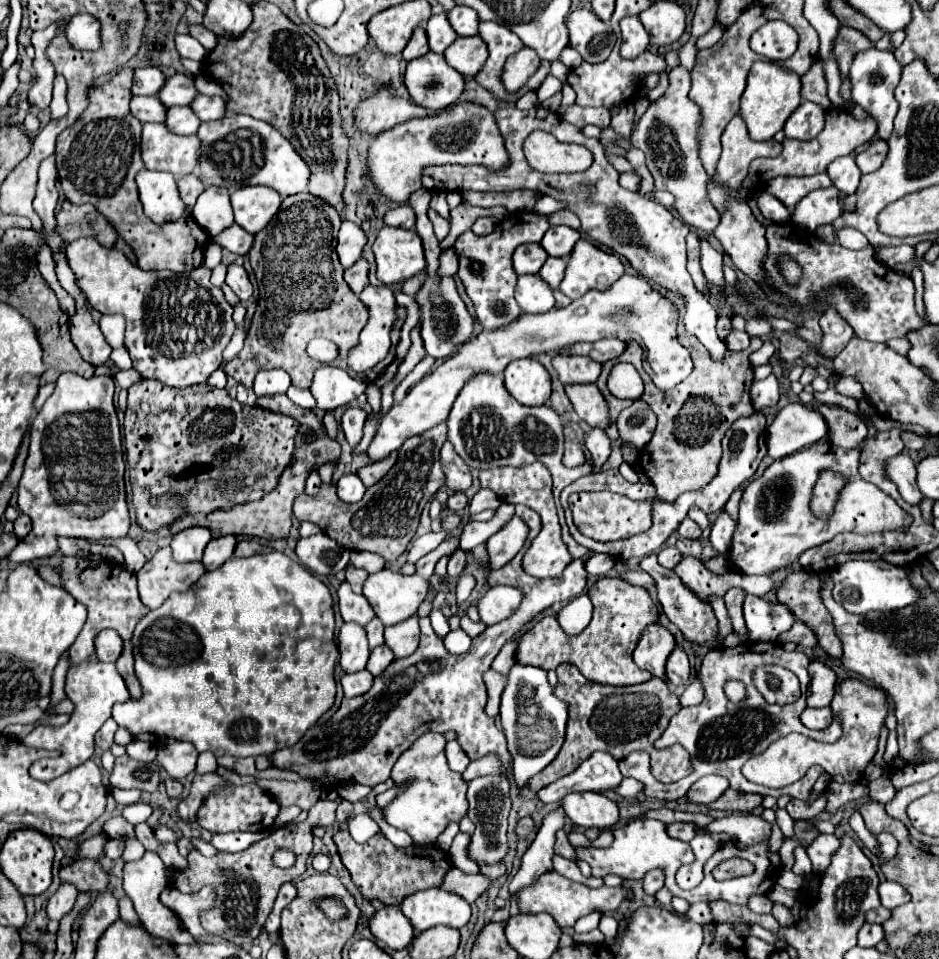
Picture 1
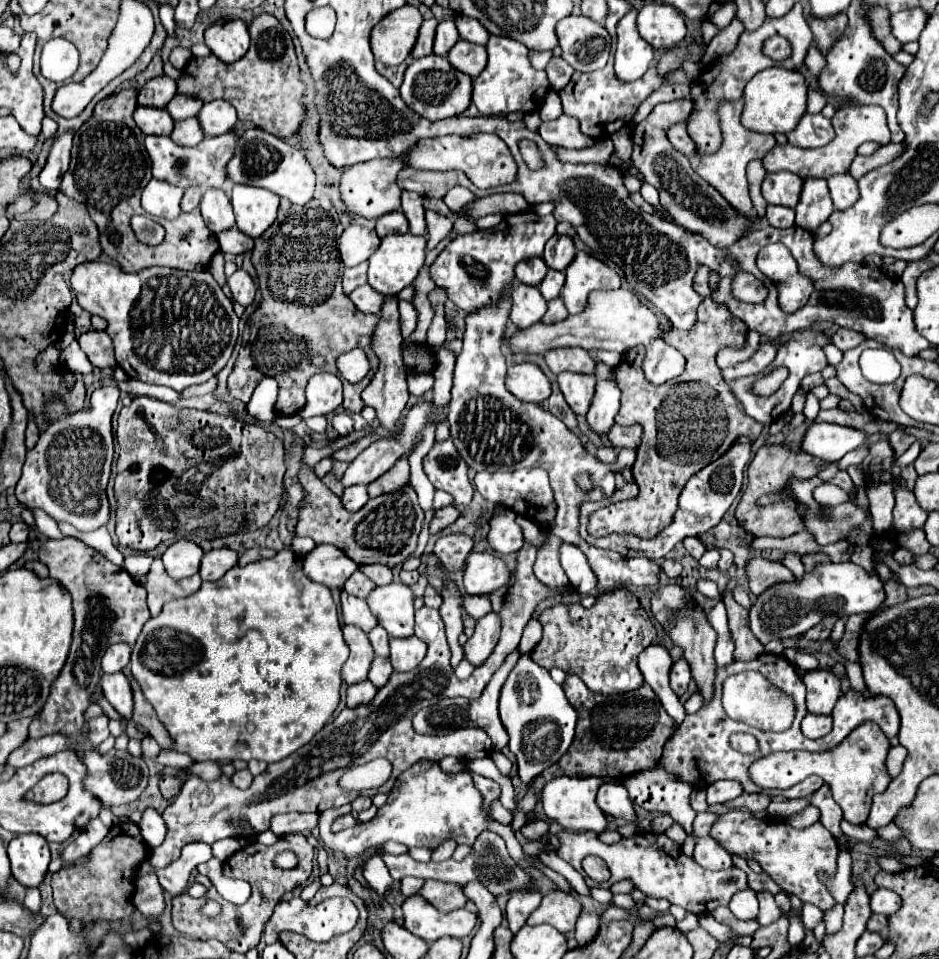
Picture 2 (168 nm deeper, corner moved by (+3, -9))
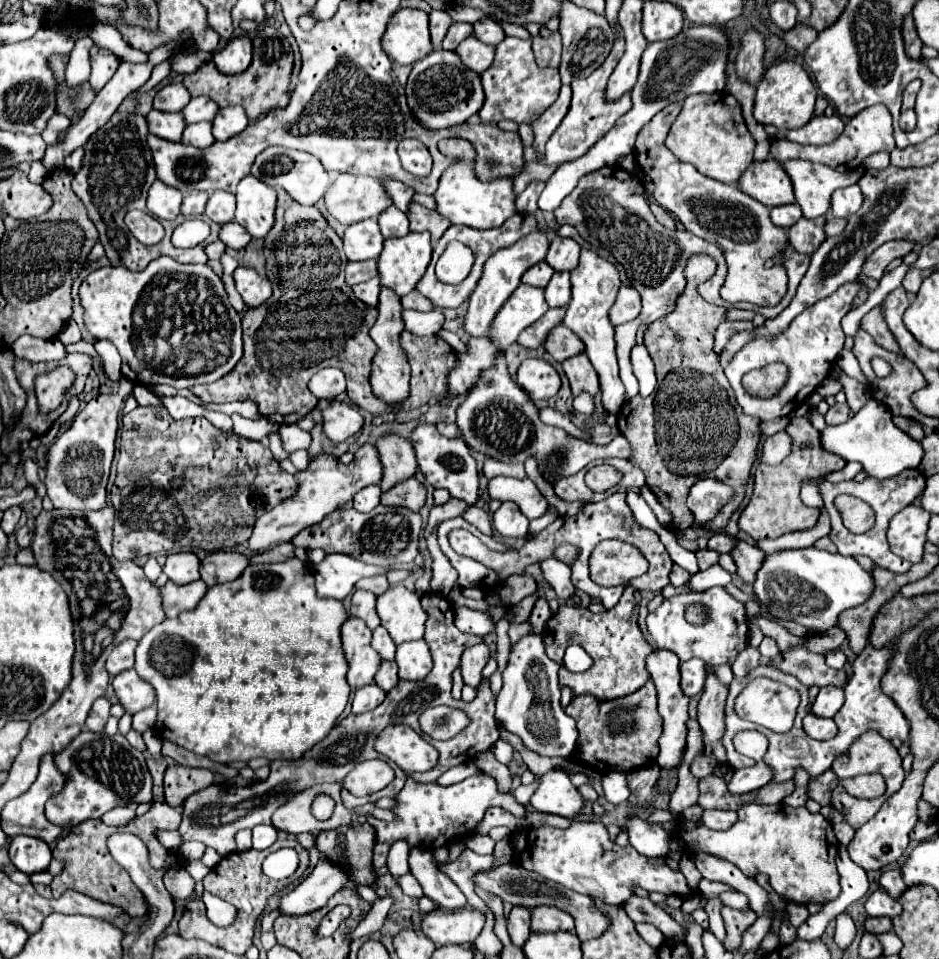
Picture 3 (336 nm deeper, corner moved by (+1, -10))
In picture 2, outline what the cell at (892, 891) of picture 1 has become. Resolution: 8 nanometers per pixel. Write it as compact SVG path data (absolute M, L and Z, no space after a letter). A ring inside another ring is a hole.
M877 889L871 895L871 911L873 913L883 913L883 915L893 915L901 907L901 897L889 889Z

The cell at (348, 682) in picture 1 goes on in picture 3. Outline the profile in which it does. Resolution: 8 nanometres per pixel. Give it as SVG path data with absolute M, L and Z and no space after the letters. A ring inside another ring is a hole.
M371 682L369 686L363 686L355 692L355 698L353 698L353 712L355 714L361 714L361 712L367 712L367 710L373 710L375 706L379 706L381 702L385 700L385 692L375 684Z

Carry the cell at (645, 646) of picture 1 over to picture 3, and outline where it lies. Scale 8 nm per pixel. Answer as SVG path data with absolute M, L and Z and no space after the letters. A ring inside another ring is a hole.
M657 648L647 656L647 672L655 682L657 698L659 698L659 714L663 716L663 734L659 738L661 752L657 756L657 764L661 768L675 768L681 762L681 756L685 752L685 734L687 734L685 722L689 718L687 716L689 698L681 694L681 686L679 686L679 658L673 652Z

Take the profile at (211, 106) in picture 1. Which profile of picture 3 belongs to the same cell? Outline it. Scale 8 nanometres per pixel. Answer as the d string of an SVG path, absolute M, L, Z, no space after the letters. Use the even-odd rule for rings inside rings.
M239 106L221 108L213 120L213 136L217 140L227 140L227 138L243 132L243 128L247 124L249 124L249 120L247 120L247 114L243 112L243 108L239 108Z

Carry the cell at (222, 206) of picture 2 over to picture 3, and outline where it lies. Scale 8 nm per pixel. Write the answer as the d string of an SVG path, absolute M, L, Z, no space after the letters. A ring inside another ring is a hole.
M213 192L209 196L205 214L209 220L217 222L217 224L227 224L233 220L233 212L235 212L235 196L229 192Z

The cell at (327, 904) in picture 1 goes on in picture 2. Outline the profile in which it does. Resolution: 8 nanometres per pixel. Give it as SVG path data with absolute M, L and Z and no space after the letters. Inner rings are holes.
M293 897L289 901L281 901L271 919L267 921L265 925L265 931L263 931L263 939L265 943L277 943L277 935L281 931L297 931L317 943L323 943L323 941L329 941L331 937L335 935L341 935L341 933L347 933L355 927L357 923L357 917L359 917L359 911L357 907L349 901L349 899L343 899L343 897L331 897L331 899L325 899L323 903L311 907L309 903L305 903L301 897Z

